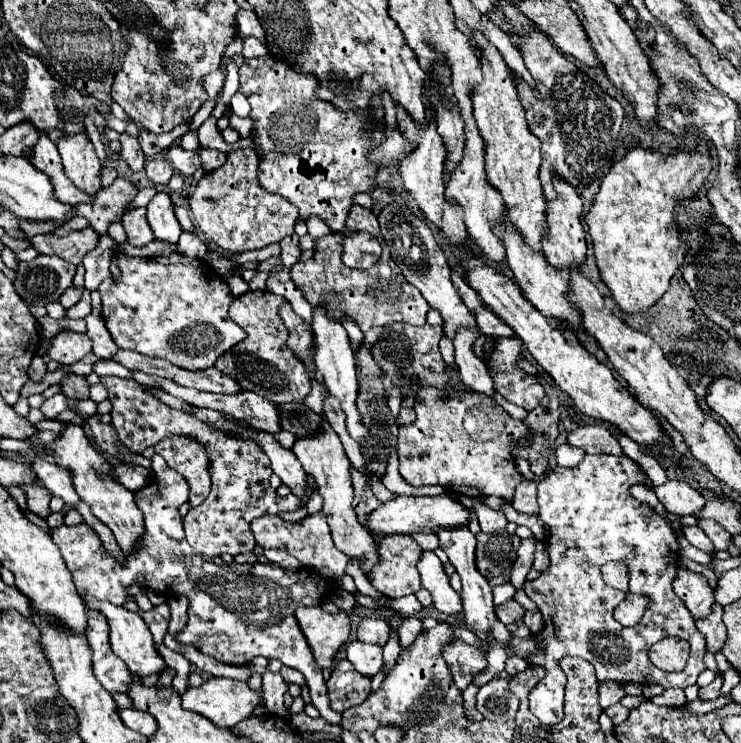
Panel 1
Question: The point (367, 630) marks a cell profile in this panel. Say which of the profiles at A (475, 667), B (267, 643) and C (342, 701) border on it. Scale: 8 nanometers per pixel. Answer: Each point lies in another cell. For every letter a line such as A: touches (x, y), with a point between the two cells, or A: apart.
A: apart
B: apart
C: apart

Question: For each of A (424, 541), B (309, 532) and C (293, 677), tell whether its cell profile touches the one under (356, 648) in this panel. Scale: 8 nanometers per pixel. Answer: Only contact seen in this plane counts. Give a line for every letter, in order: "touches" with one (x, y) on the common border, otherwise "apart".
A: apart
B: apart
C: apart

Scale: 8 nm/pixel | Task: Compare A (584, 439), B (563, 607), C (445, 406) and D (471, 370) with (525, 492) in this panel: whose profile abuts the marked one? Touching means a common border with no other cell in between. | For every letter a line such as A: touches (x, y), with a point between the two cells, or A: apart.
A: apart
B: touches (536, 498)
C: touches (516, 488)
D: apart

